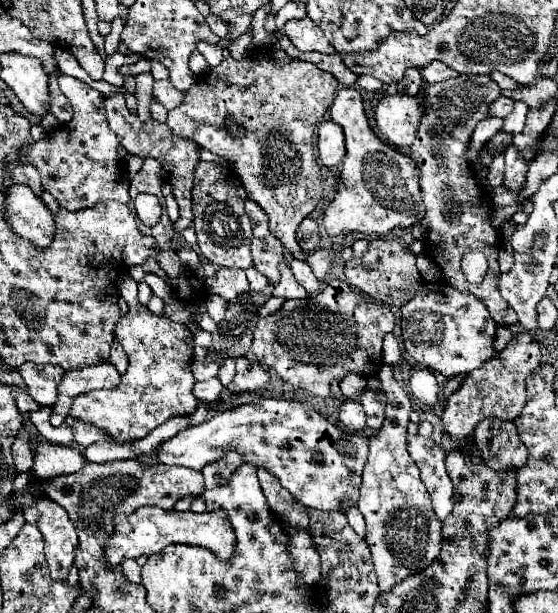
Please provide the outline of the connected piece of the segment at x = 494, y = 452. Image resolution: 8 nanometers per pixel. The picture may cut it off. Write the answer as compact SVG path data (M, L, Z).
M482 420L474 432L474 442L488 464L494 468L520 468L526 464L528 450L522 444L514 420Z

